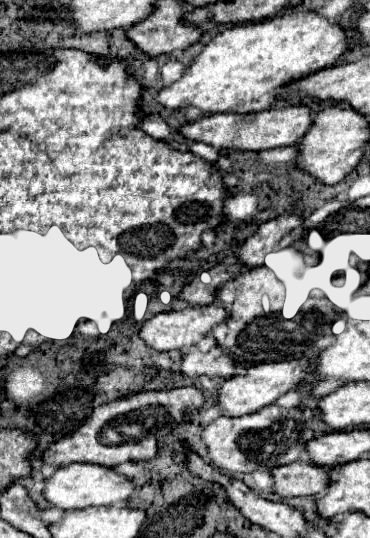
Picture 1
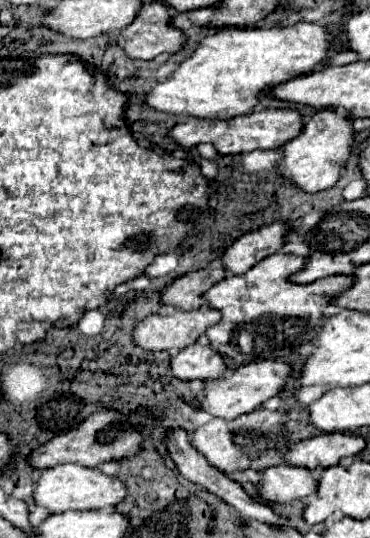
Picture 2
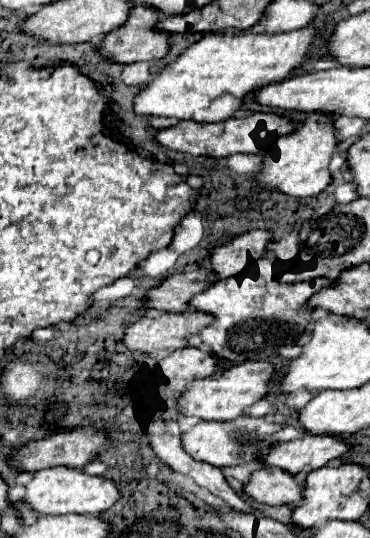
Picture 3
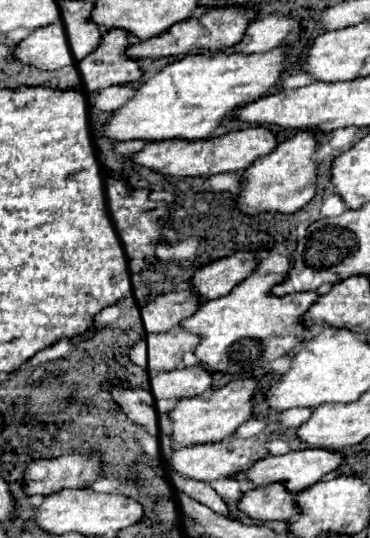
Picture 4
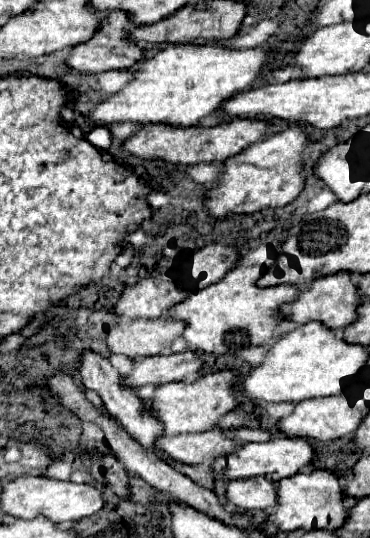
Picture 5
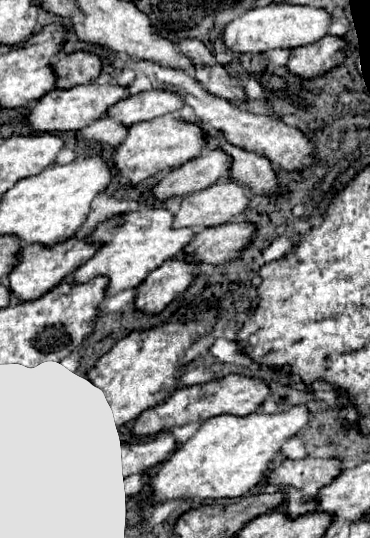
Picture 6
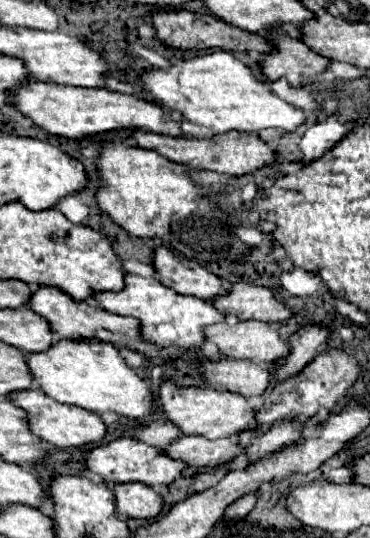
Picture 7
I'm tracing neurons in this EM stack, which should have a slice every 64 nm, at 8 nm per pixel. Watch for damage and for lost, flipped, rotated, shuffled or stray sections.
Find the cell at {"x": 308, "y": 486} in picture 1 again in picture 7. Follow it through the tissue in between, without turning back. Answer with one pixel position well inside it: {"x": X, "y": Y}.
{"x": 137, "y": 501}

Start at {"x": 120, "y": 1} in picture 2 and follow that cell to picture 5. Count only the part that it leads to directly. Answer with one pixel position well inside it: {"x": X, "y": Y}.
{"x": 64, "y": 18}

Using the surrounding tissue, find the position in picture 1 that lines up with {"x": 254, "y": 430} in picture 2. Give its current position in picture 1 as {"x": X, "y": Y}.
{"x": 254, "y": 430}

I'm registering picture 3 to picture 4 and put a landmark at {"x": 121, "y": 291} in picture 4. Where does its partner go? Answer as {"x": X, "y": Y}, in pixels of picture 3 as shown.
{"x": 104, "y": 276}

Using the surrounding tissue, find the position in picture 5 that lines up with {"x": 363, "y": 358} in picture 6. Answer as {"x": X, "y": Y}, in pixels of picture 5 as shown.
{"x": 13, "y": 162}

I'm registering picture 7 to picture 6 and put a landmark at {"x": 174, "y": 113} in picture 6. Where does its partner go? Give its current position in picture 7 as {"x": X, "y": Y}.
{"x": 214, "y": 437}

